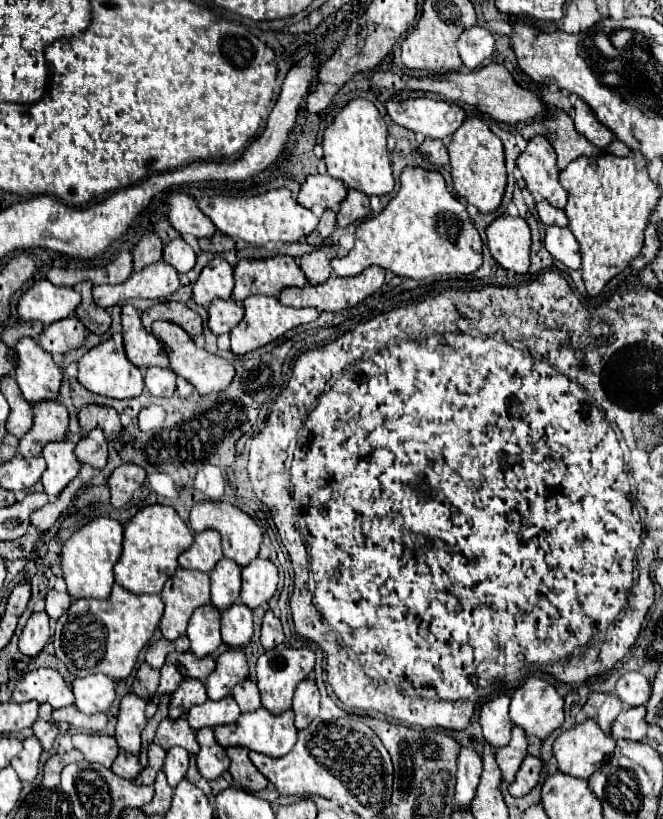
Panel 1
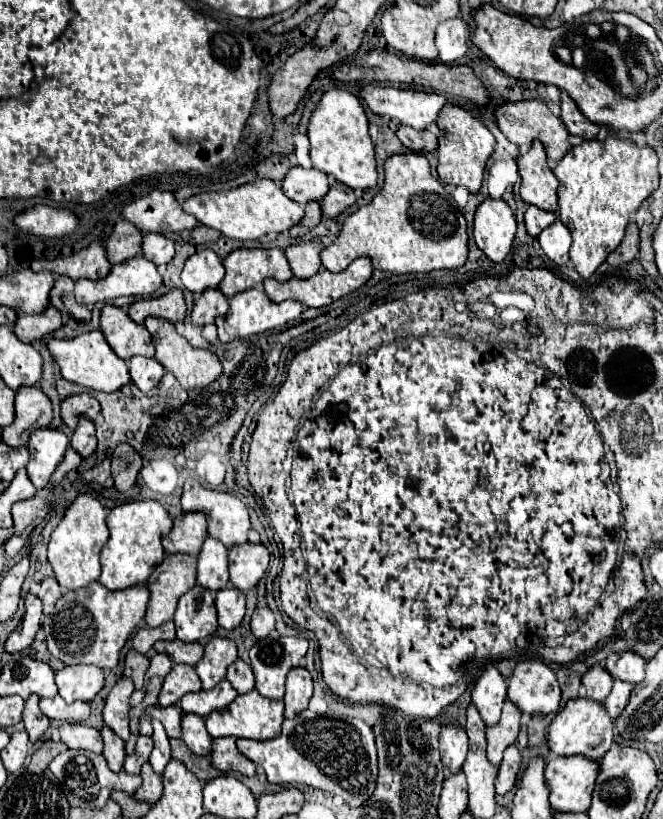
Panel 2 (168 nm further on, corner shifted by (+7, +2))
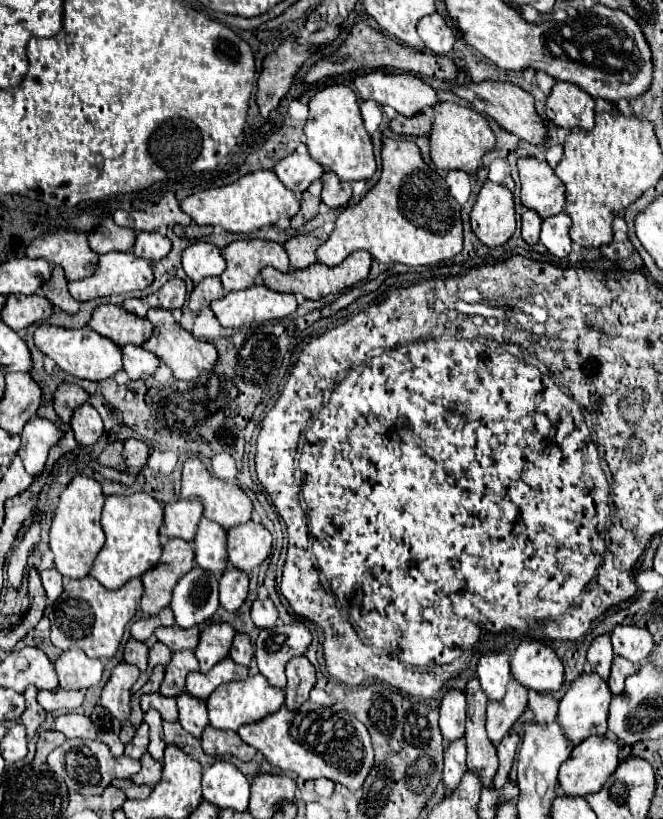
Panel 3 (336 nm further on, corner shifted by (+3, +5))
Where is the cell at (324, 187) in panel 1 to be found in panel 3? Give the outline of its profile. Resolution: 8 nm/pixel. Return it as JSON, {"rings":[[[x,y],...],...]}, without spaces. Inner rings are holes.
{"rings":[[[299,153],[281,159],[273,171],[279,177],[279,181],[297,195],[307,191],[307,187],[313,181],[321,179],[325,173],[317,161],[313,161],[309,155],[299,155]]]}

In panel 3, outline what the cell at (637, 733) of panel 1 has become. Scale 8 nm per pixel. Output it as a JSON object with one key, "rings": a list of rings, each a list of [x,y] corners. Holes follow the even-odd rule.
{"rings":[[[615,657],[615,659],[613,659],[613,667],[611,667],[611,677],[609,677],[609,681],[607,681],[607,683],[609,683],[611,693],[613,693],[613,695],[623,693],[625,679],[627,679],[629,675],[637,673],[637,671],[639,671],[639,667],[641,667],[641,665],[631,663],[631,661],[623,659],[623,657]]]}

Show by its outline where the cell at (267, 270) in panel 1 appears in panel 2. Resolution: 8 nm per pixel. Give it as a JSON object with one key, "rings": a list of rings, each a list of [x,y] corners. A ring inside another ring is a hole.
{"rings":[[[241,248],[227,254],[223,260],[225,280],[219,284],[219,290],[231,298],[237,292],[259,286],[265,278],[275,278],[285,282],[293,276],[285,252],[279,248]]]}

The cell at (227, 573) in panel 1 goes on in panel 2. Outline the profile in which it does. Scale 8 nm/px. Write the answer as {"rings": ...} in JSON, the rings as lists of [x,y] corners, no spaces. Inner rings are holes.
{"rings":[[[211,536],[205,538],[203,548],[197,556],[197,582],[205,588],[211,588],[213,592],[229,586],[227,548]]]}

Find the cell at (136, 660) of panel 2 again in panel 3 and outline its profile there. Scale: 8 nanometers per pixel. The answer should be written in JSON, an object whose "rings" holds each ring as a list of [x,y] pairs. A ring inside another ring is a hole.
{"rings":[[[129,639],[127,645],[125,645],[125,663],[131,663],[131,665],[137,665],[141,673],[145,673],[147,669],[147,645],[141,643],[141,641],[135,641],[135,639]]]}

